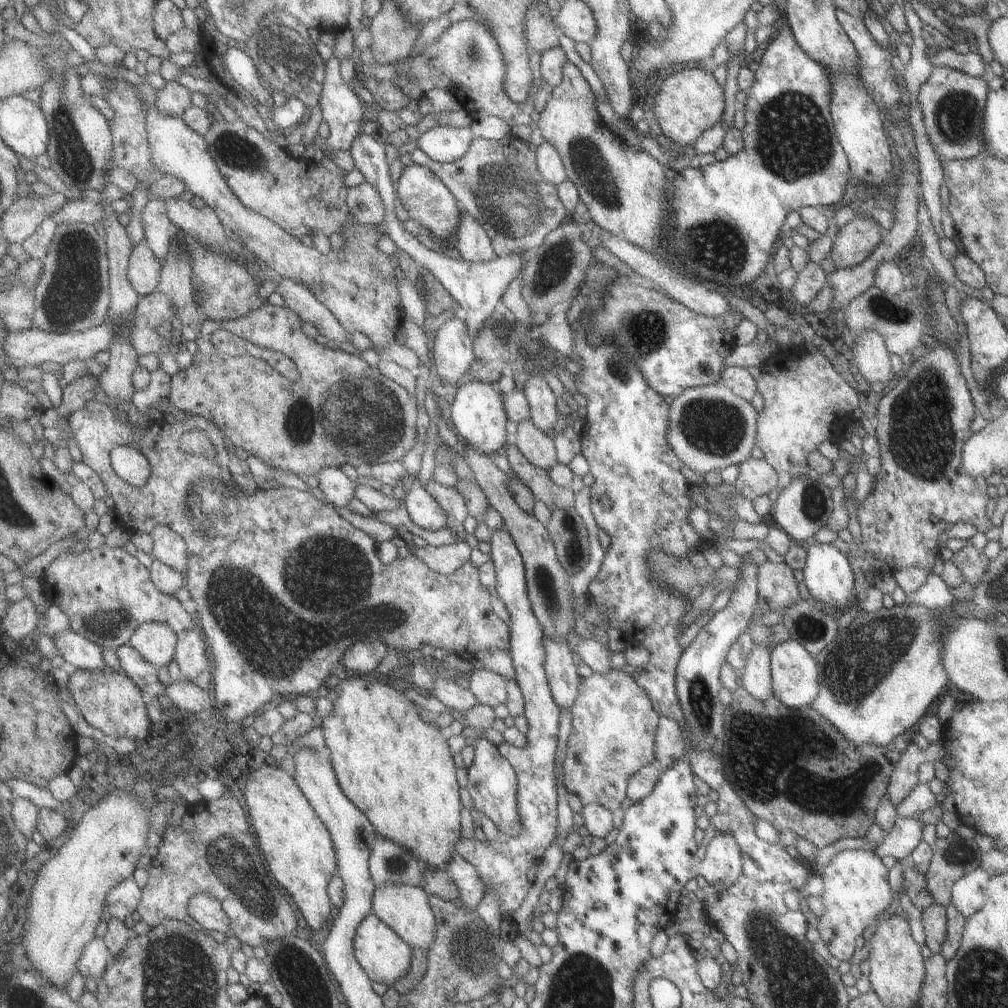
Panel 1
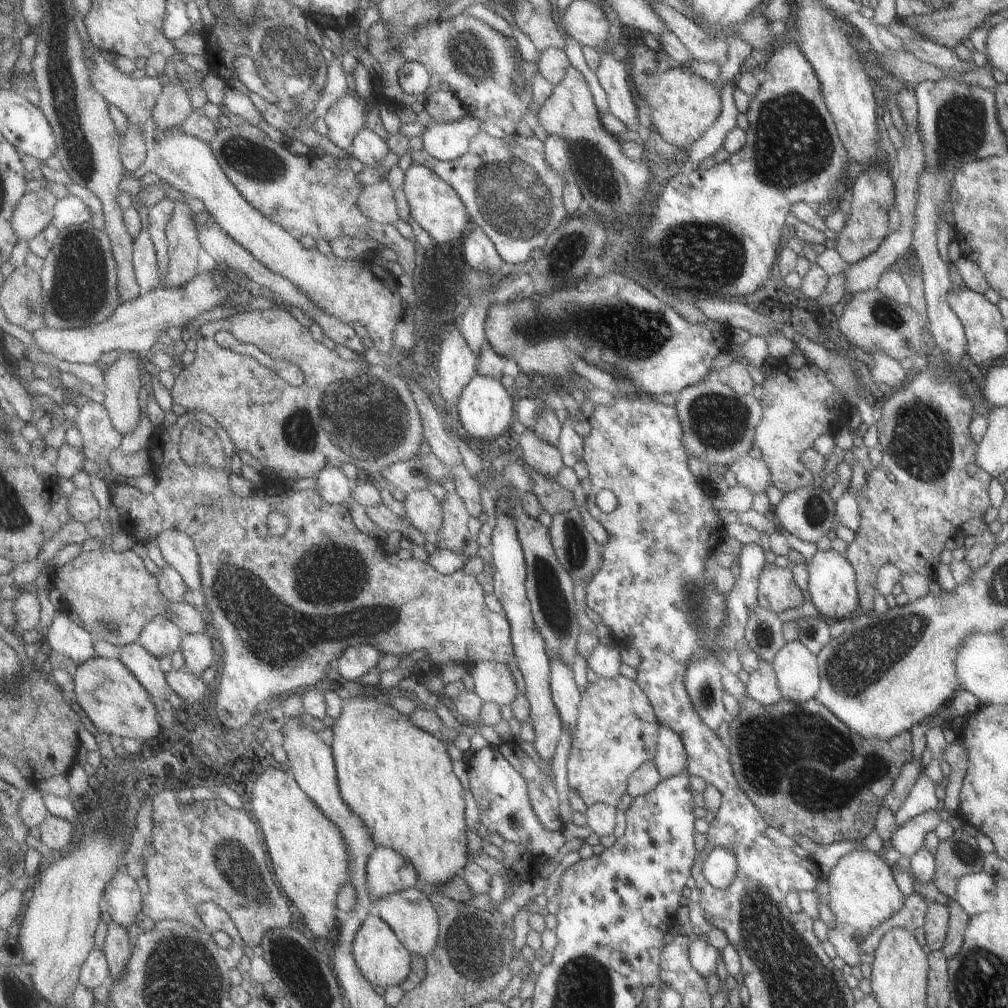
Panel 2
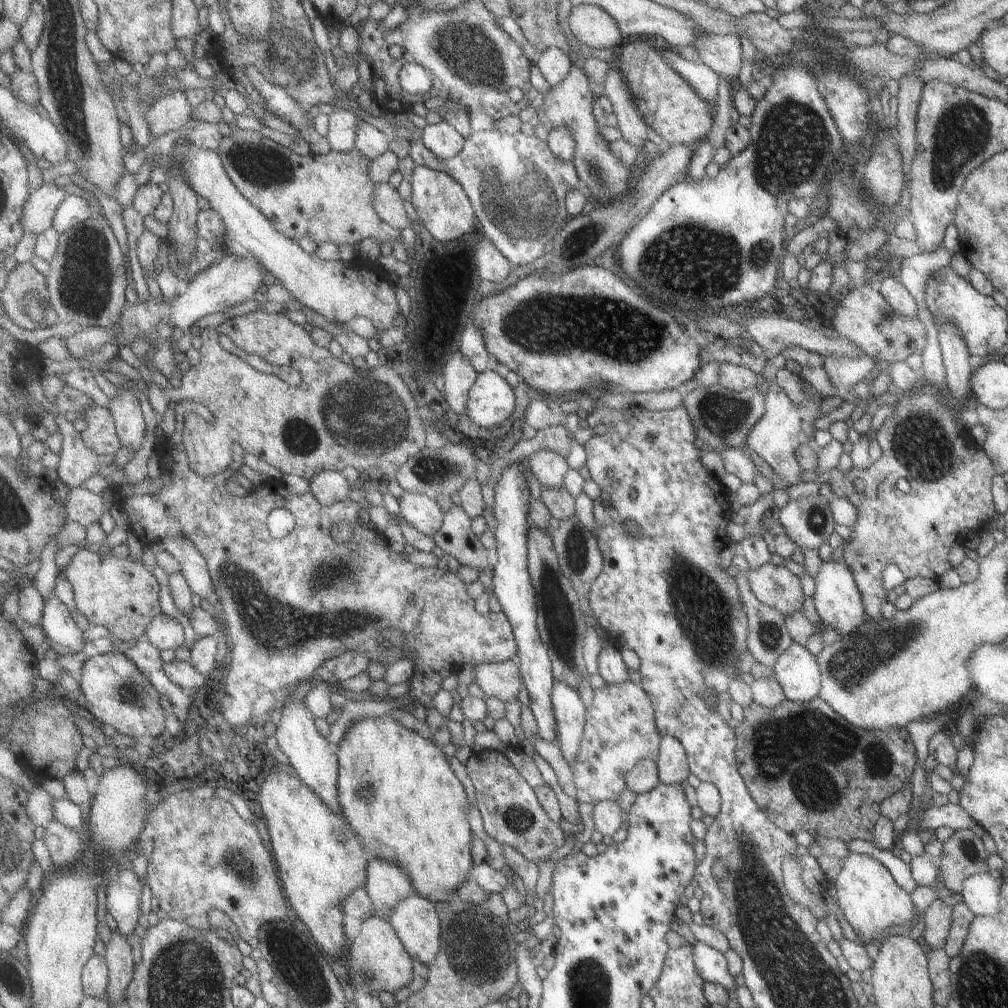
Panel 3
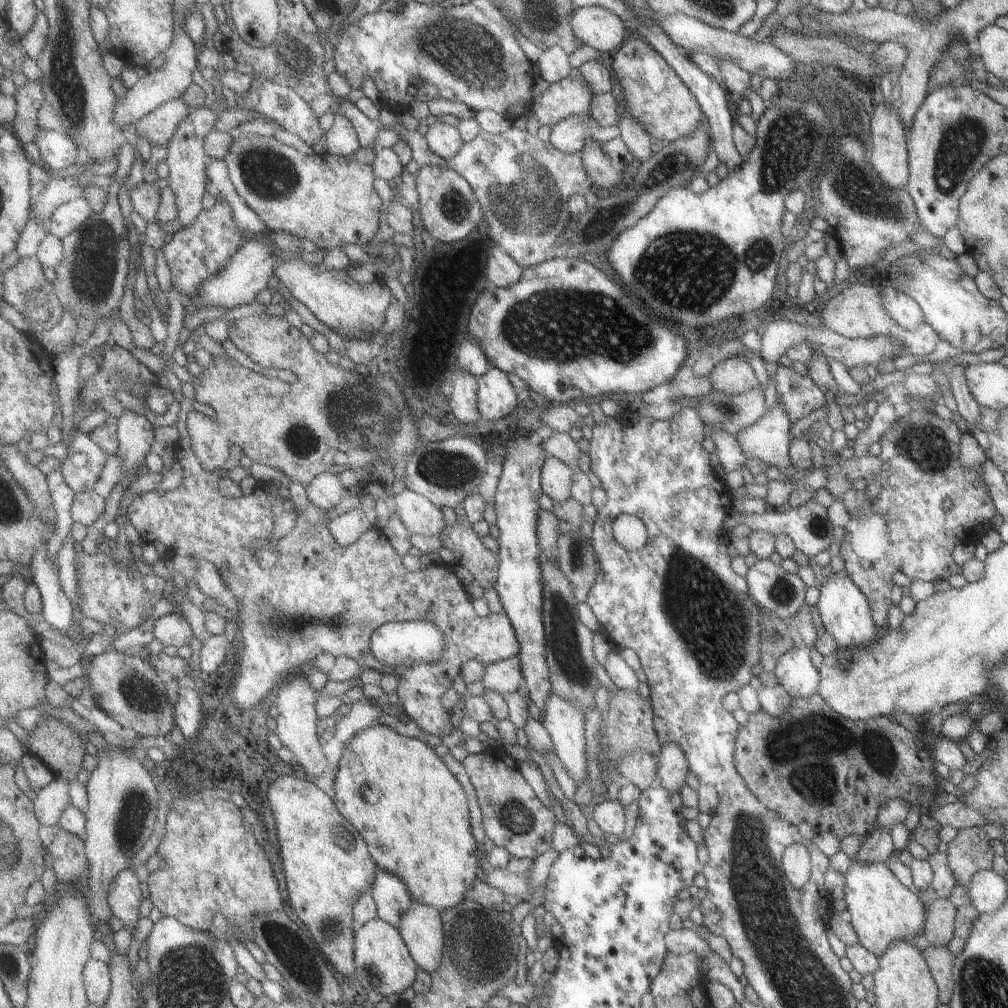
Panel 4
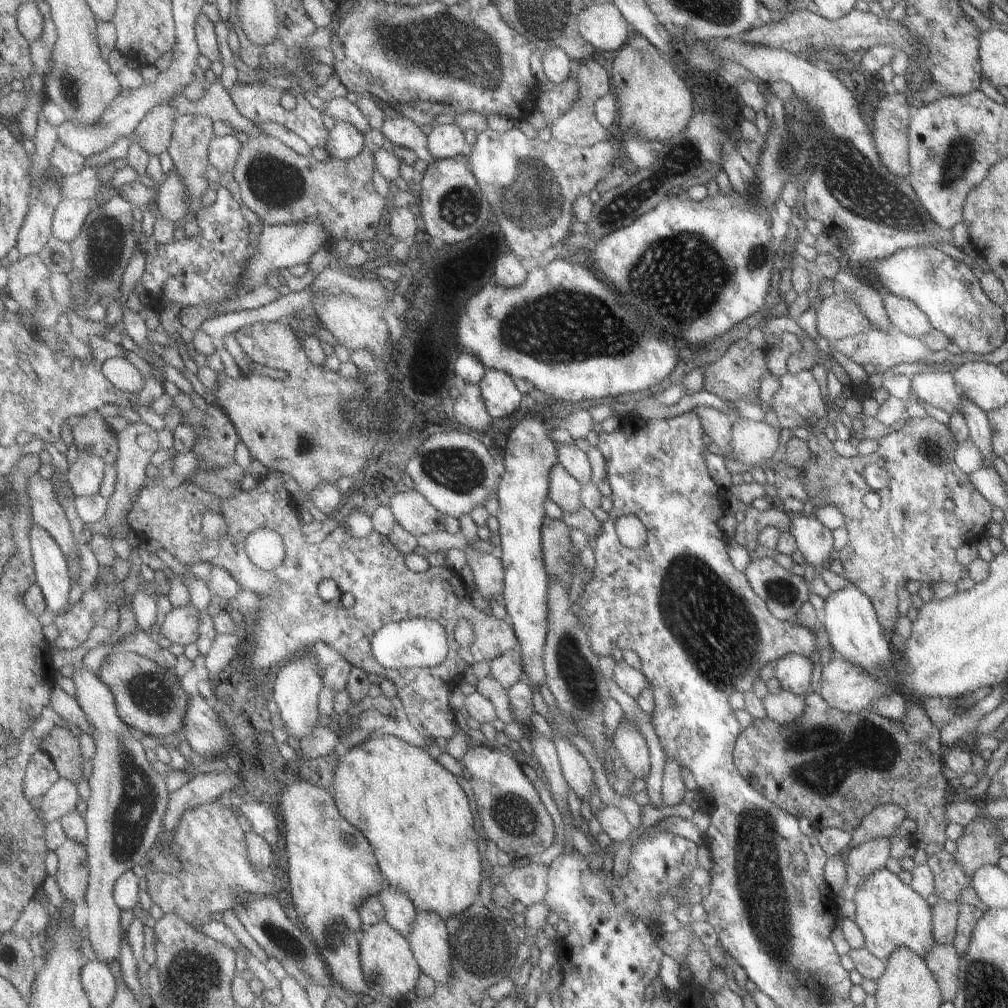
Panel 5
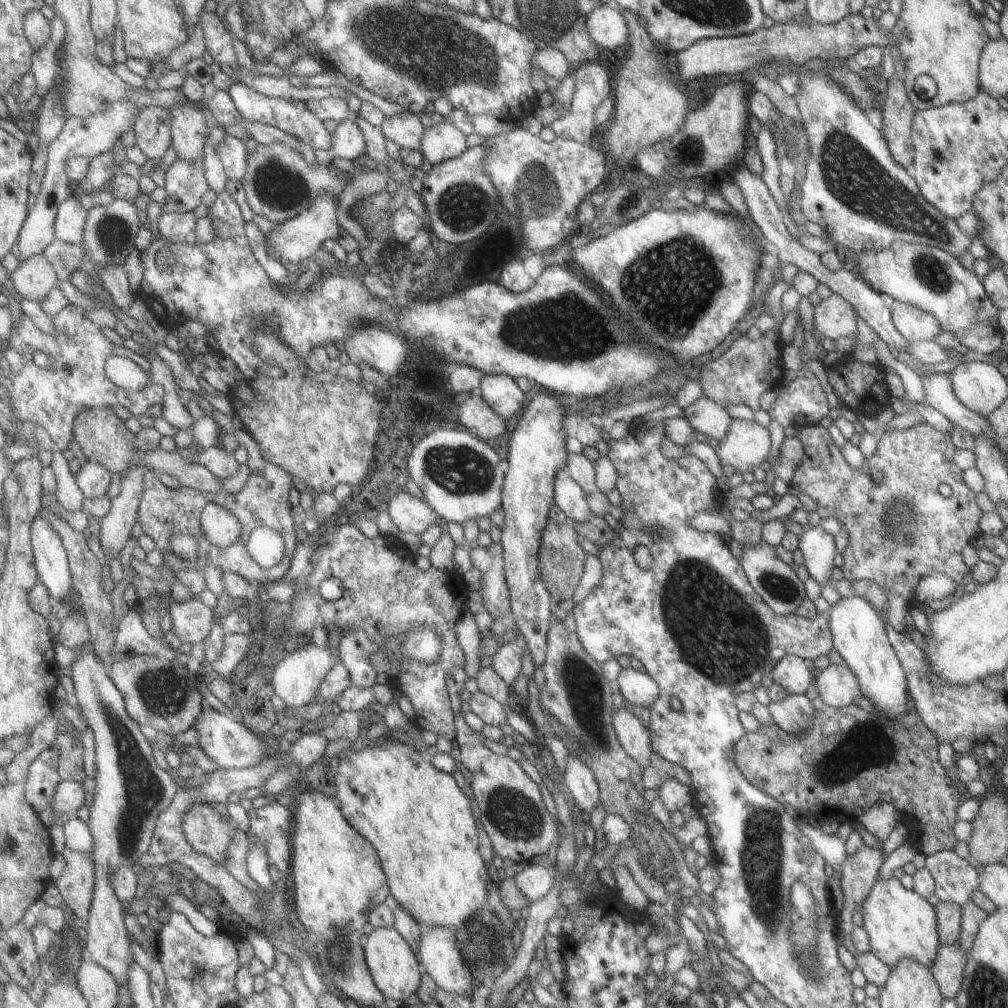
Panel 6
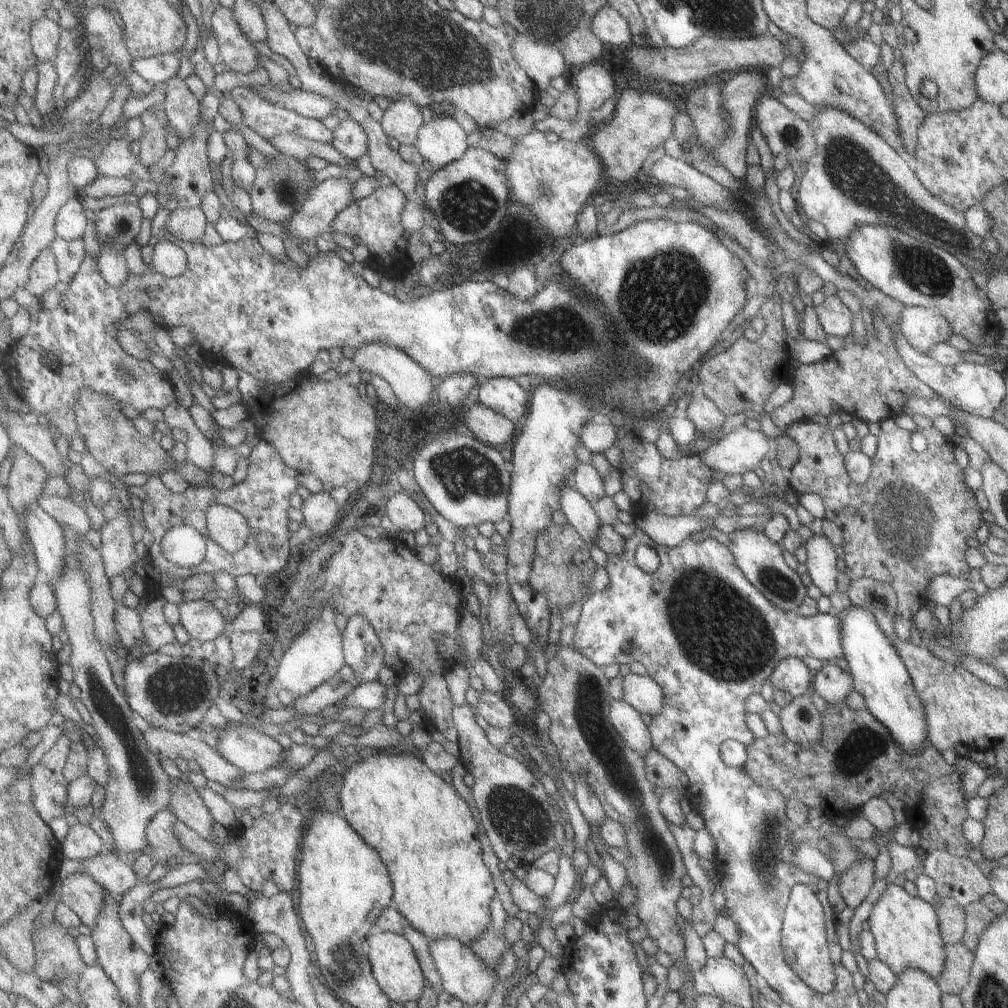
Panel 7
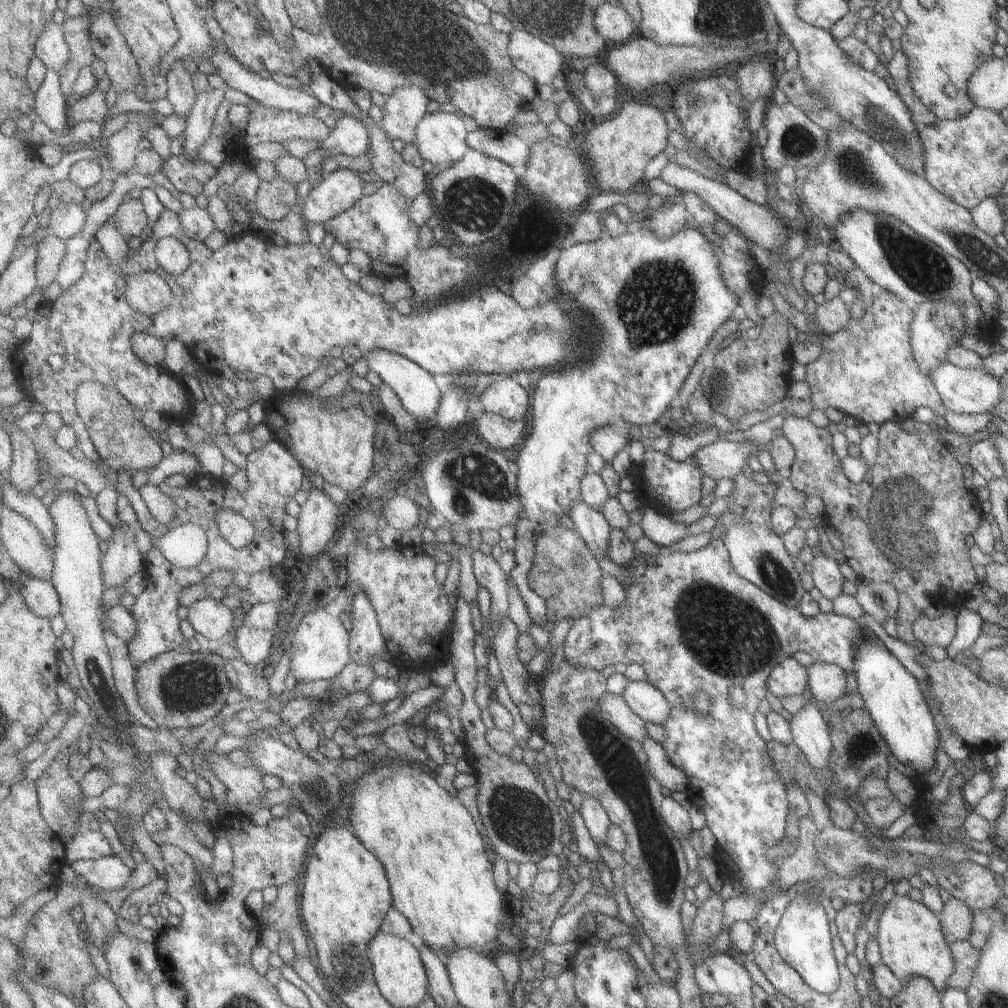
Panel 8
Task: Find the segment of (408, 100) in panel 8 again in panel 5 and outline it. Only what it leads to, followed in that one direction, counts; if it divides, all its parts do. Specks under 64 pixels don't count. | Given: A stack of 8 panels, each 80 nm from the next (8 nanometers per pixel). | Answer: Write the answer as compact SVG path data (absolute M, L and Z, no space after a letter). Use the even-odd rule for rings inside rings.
M400 116L386 117L381 129L395 146L413 149L421 160L429 164L433 162L433 156L429 152L428 134L425 134L420 127L413 120Z

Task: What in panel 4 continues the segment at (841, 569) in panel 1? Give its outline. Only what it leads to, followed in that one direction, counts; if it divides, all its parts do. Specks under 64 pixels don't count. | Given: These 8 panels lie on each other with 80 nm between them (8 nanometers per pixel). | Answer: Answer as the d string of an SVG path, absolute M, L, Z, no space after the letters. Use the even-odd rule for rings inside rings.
M843 572L831 573L831 576L821 583L818 590L819 599L815 606L819 613L819 620L821 620L824 632L833 638L837 647L861 649L866 645L871 645L878 638L868 600L847 575Z

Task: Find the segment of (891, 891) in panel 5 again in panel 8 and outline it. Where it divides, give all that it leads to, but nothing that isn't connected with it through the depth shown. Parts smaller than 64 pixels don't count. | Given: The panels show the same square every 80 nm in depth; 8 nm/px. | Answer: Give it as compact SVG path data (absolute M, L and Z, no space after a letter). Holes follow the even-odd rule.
M896 894L879 908L882 910L877 918L874 939L878 944L880 962L869 968L872 985L878 994L890 999L911 977L926 978L940 993L943 992L948 976L953 972L954 960L934 912L920 900Z

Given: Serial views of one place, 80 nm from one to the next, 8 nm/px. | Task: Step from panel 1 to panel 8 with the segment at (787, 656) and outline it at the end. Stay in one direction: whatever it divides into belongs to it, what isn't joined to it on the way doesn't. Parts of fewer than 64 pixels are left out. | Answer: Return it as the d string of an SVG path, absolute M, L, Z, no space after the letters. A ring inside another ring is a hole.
M791 657L776 664L768 674L766 682L767 692L776 699L786 696L806 694L806 668Z

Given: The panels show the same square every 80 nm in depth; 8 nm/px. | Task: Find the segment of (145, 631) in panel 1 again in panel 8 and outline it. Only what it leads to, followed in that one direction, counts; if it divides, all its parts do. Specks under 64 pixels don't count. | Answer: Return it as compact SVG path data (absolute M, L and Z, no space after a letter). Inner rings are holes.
M211 596L191 604L188 608L187 620L195 627L197 634L204 635L212 644L219 640L219 638L223 638L227 633L234 633L239 624L236 612L231 610L231 608L227 608L220 600L214 599Z

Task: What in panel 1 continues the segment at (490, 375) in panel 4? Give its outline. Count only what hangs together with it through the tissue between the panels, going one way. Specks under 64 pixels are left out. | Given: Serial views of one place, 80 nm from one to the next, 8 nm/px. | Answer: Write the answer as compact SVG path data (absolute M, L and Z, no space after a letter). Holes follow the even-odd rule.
M471 381L458 388L458 393L450 406L451 422L455 434L465 438L465 443L472 448L493 456L501 453L512 439L507 432L509 422L506 412L504 396L491 383L485 381Z

